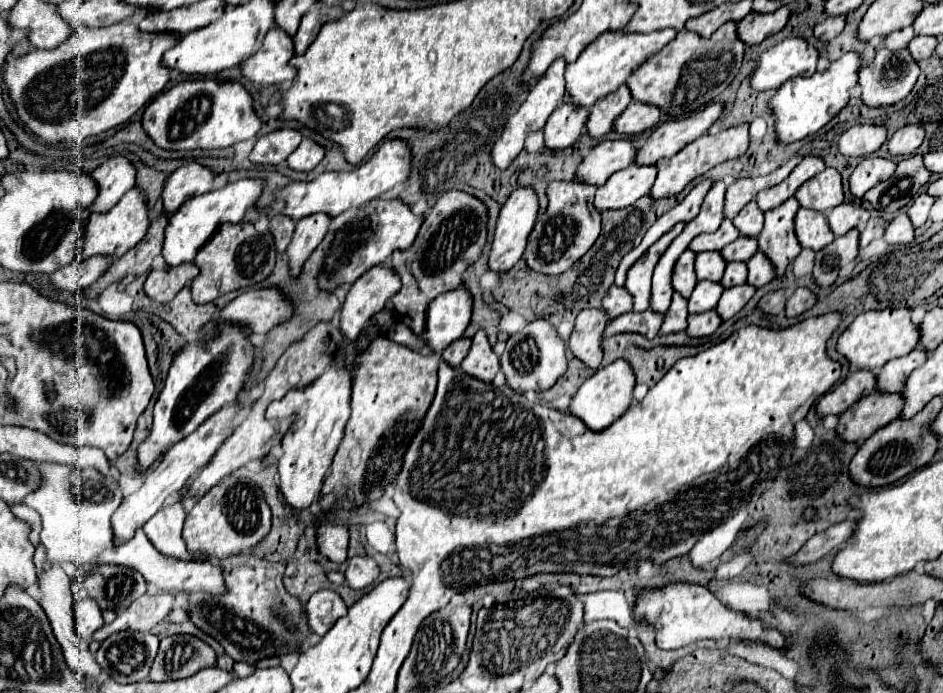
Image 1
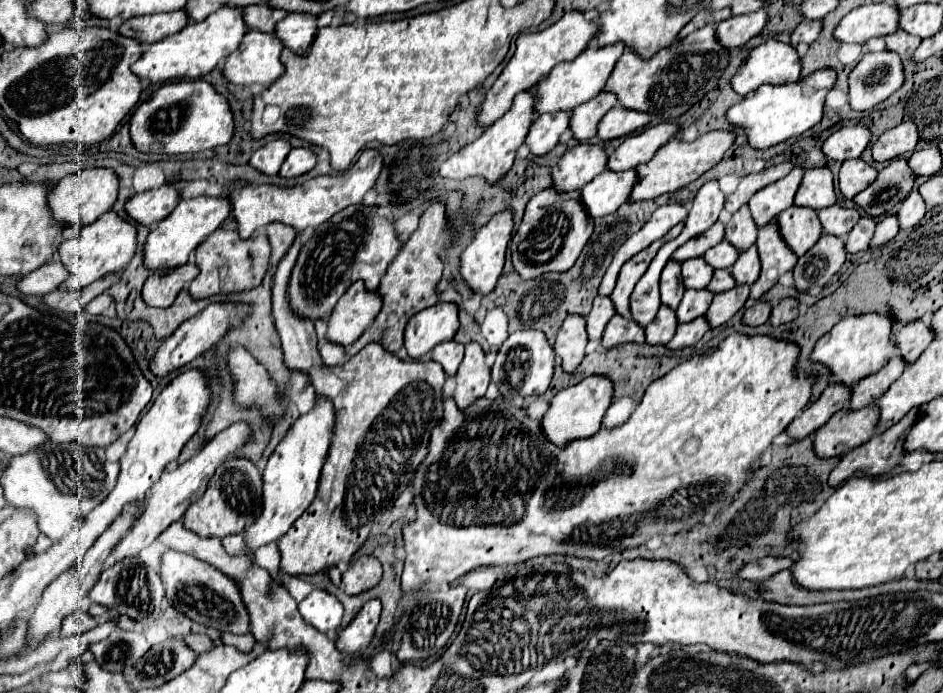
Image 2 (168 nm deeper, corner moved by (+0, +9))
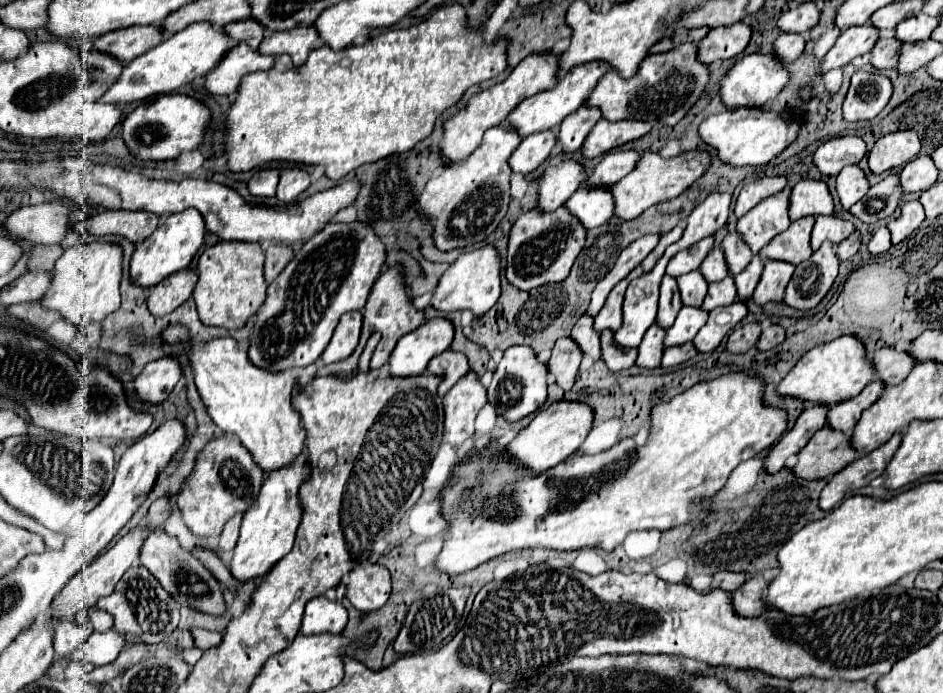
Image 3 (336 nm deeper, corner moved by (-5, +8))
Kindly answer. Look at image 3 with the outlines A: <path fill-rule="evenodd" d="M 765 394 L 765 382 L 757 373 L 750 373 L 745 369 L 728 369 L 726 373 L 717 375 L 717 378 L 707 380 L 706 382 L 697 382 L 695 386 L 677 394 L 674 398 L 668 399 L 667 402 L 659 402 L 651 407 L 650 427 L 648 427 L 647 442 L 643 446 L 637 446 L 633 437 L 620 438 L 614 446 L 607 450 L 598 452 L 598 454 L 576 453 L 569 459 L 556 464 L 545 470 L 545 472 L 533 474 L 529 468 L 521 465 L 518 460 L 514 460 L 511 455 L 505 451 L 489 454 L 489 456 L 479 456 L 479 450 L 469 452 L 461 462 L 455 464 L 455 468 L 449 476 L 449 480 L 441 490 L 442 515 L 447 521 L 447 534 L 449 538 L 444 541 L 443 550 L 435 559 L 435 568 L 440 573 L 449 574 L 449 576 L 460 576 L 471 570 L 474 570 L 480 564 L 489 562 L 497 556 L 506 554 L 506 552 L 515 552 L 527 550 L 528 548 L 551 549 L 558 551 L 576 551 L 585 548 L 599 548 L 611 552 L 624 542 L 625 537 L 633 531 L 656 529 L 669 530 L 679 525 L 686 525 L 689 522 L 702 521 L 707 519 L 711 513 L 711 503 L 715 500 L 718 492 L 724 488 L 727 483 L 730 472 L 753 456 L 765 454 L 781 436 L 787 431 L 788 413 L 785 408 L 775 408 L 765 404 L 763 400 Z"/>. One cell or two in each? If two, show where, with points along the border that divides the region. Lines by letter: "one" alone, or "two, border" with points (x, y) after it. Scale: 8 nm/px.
A: one

